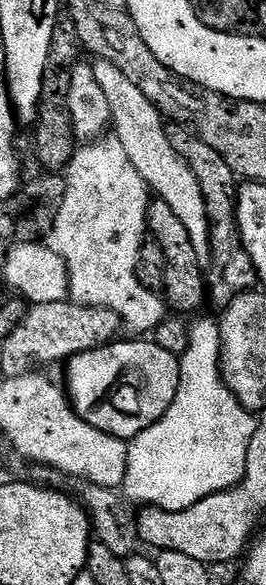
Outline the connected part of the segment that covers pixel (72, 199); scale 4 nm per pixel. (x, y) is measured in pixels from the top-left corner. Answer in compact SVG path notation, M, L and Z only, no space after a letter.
M101 136L95 141L89 141L87 144L81 145L75 151L71 162L67 166L67 188L65 192L65 200L62 202L61 210L58 212L57 219L54 220L53 228L46 234L46 245L62 258L68 269L68 293L71 301L79 302L81 306L104 306L108 310L114 311L120 317L121 323L125 327L128 326L133 330L133 335L144 336L147 332L155 331L156 325L163 322L166 317L166 303L159 293L142 288L142 284L138 284L138 276L136 275L136 261L138 260L138 252L140 246L146 241L146 227L148 224L148 204L150 201L150 187L142 180L142 176L138 176L138 172L134 168L134 164L130 164L130 160L126 156L126 152L122 148L122 144L115 136Z

